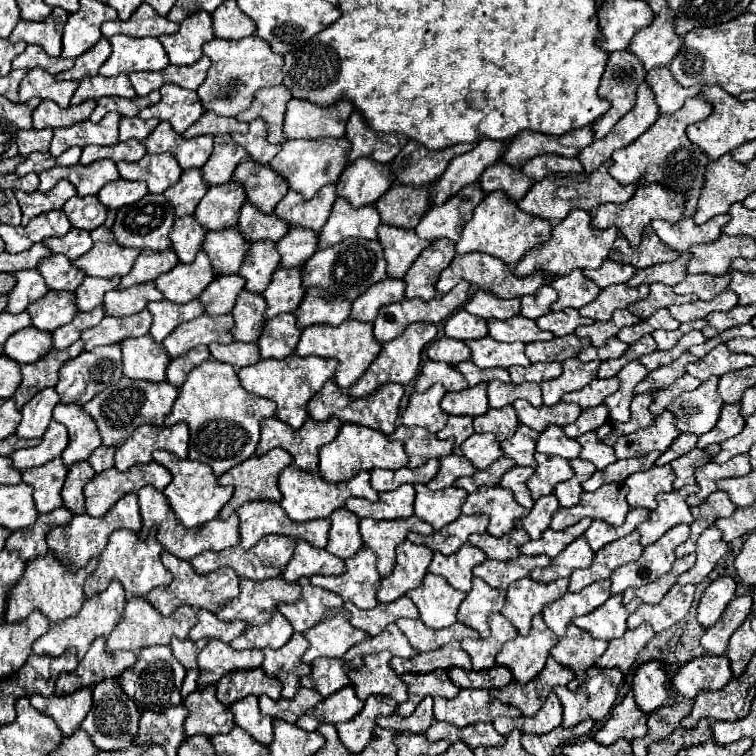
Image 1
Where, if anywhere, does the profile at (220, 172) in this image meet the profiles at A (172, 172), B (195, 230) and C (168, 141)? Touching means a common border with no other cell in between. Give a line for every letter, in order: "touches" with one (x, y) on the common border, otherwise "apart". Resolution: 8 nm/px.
A: apart
B: apart
C: touches (210, 155)

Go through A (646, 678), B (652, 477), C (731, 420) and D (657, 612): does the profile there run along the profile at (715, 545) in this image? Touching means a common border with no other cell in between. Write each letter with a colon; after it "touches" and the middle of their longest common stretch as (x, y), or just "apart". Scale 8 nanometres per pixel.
A: apart
B: apart
C: apart
D: touches (685, 584)

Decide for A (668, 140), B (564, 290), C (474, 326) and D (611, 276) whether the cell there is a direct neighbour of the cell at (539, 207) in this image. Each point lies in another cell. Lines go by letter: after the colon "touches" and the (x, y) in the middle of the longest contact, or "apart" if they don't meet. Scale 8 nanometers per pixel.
A: touches (618, 179)
B: apart
C: apart
D: apart

